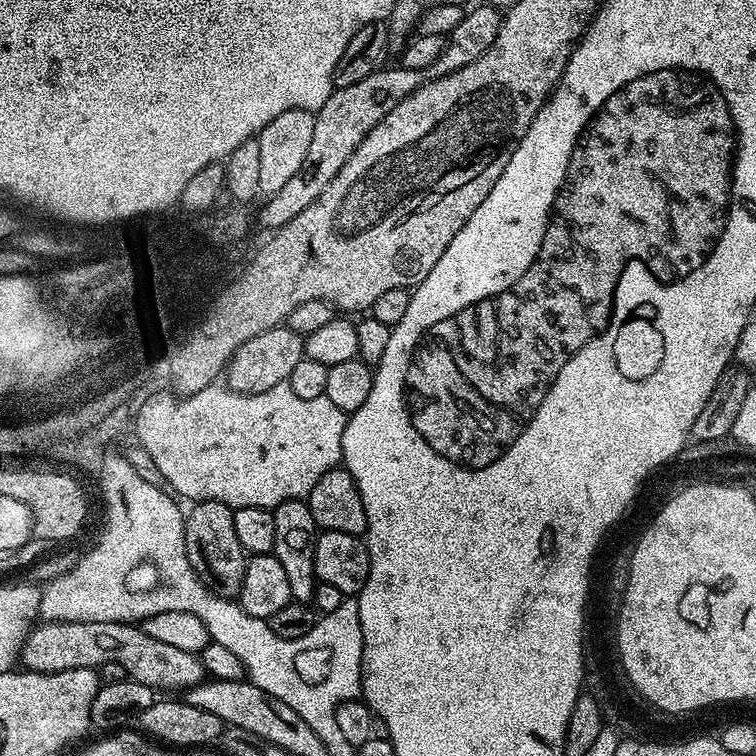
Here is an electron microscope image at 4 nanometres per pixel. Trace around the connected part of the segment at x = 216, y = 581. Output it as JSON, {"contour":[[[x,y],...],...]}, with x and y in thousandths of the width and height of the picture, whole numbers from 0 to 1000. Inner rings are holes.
{"contour":[[[267,661],[253,668],[243,685],[246,738],[262,759],[262,765],[287,788],[312,791],[317,787],[325,745],[325,731],[315,706],[310,706],[308,673],[294,664]]]}

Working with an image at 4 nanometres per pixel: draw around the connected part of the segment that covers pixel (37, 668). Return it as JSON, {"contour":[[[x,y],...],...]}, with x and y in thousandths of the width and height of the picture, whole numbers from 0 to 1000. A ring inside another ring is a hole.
{"contour":[[[70,820],[44,829],[26,858],[25,877],[40,889],[81,889],[99,884],[131,885],[142,873],[155,873],[167,881],[173,898],[204,913],[238,910],[247,913],[271,898],[272,890],[263,866],[234,860],[220,849],[208,849],[175,823],[87,823]]]}

